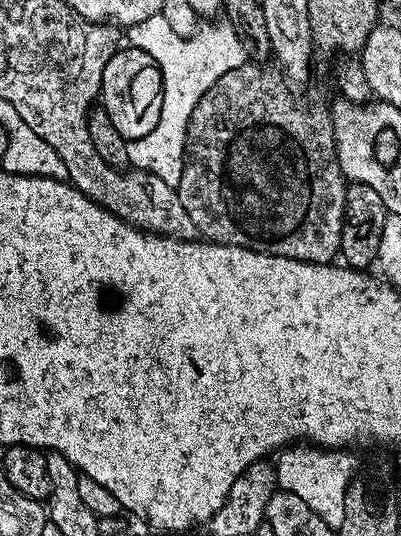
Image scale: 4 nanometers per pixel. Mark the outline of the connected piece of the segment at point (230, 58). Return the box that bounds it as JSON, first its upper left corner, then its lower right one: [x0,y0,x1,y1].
[125,16,248,122]

